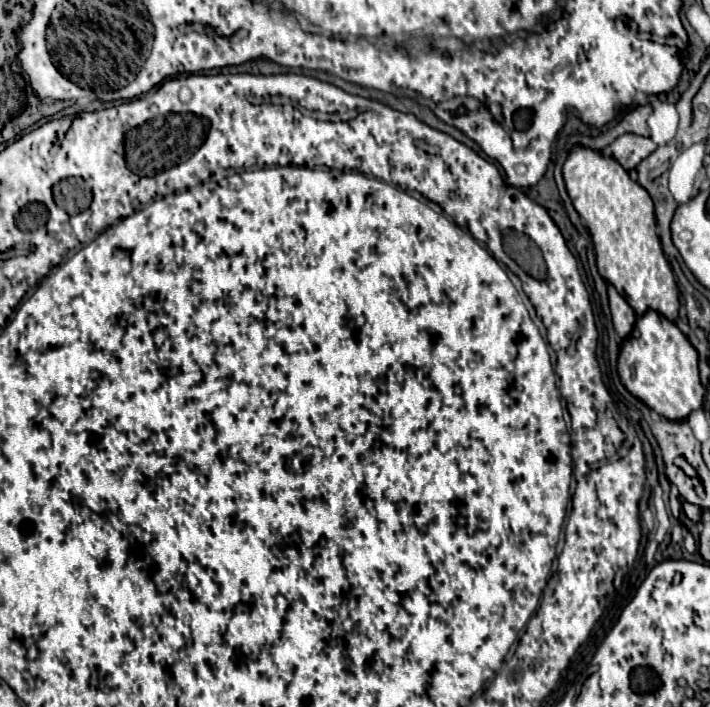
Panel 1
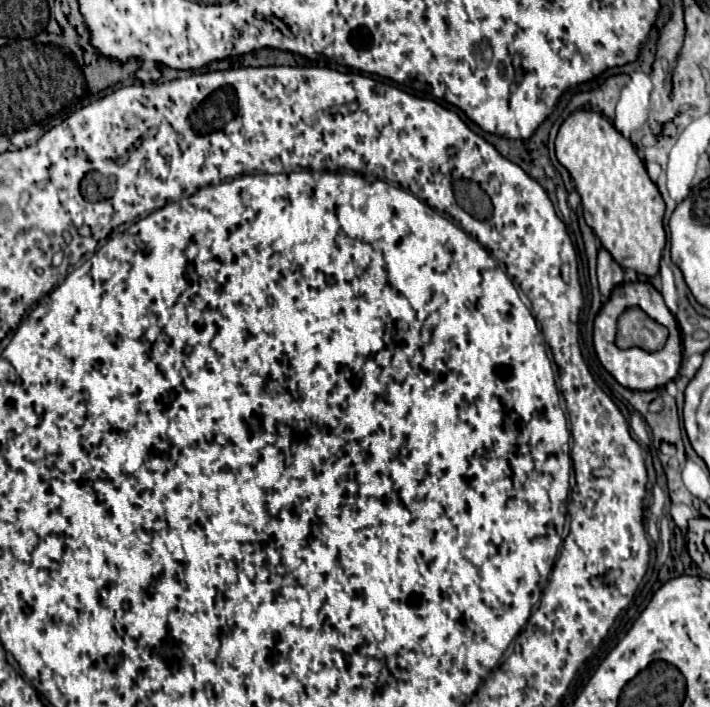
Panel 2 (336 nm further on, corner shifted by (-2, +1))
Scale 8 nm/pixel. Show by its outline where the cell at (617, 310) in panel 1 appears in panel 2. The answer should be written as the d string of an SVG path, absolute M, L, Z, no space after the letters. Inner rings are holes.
M598 248L598 284L600 284L600 294L604 298L610 296L612 288L618 286L624 280L620 264L612 260L610 252L604 248Z

